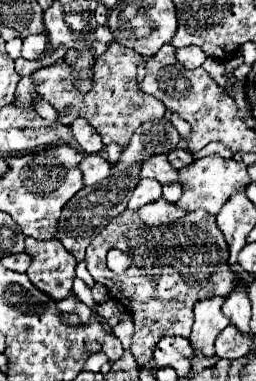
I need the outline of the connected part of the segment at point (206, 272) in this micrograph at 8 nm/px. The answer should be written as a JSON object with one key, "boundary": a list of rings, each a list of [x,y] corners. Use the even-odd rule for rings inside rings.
{"boundary":[[[125,209],[119,213],[87,247],[87,271],[95,283],[109,289],[111,297],[119,301],[135,323],[131,353],[139,365],[147,365],[153,359],[153,347],[165,335],[189,337],[193,325],[193,305],[201,299],[215,295],[227,297],[239,283],[229,265],[229,247],[215,223],[215,217],[207,211],[187,211],[177,223],[165,227],[145,227],[137,211]],[[115,247],[131,257],[131,267],[115,275],[105,265],[107,251]]]}

